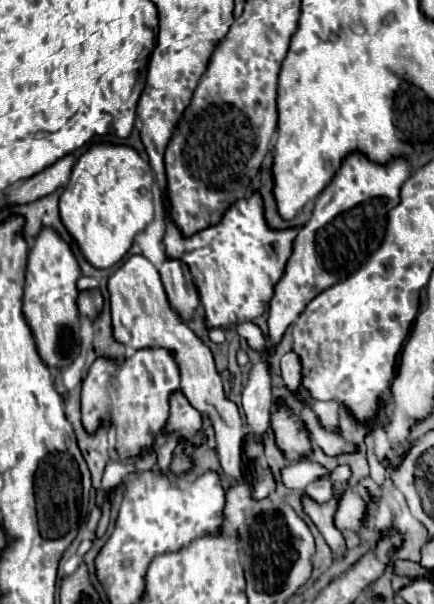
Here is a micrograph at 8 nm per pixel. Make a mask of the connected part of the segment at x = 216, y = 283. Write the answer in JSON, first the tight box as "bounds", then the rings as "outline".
{"bounds":[166,193,296,327],"outline":[[[258,193],[250,199],[236,201],[226,211],[226,217],[210,229],[196,233],[190,241],[182,241],[182,235],[166,219],[166,255],[178,257],[190,267],[200,301],[206,309],[206,325],[230,327],[242,321],[252,321],[262,315],[274,293],[274,285],[284,273],[286,261],[290,257],[290,245],[294,241],[296,229],[272,231],[266,227],[262,213],[262,199]]]}

